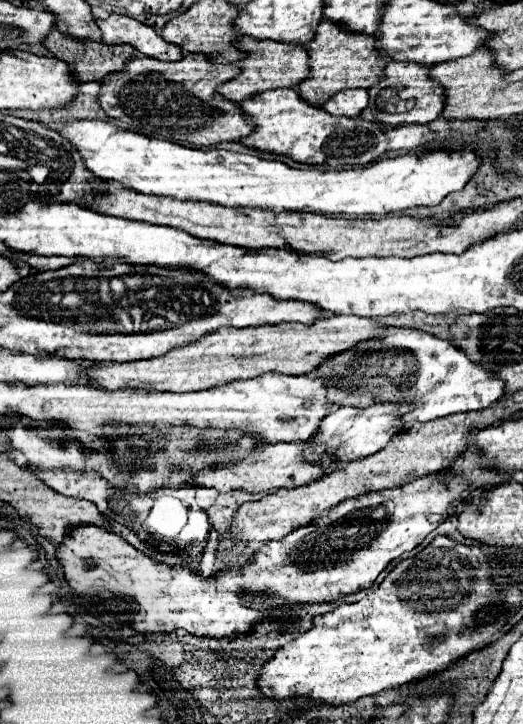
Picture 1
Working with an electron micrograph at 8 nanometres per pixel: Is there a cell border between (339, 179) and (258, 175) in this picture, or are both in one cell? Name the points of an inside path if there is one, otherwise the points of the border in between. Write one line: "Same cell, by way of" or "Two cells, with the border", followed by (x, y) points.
Same cell, by way of (298, 178)

